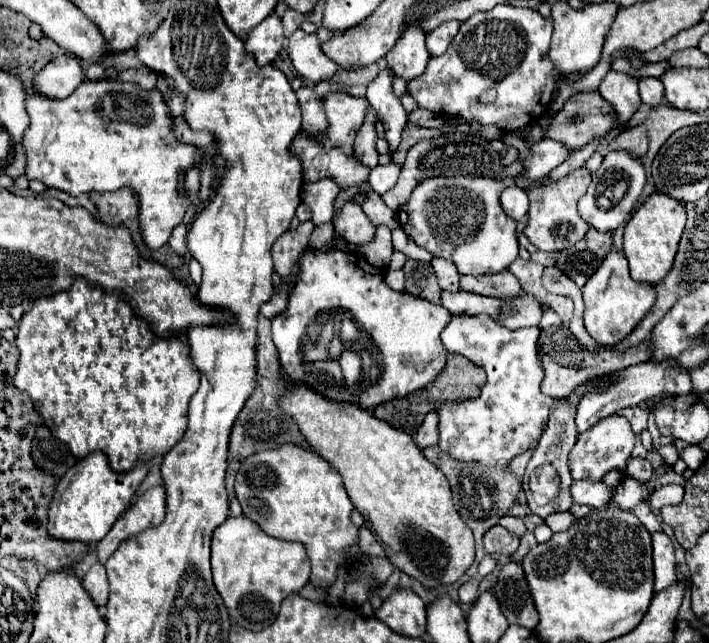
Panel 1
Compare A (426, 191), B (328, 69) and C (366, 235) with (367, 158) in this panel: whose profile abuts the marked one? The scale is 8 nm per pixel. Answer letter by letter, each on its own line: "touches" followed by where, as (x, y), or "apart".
A: apart
B: apart
C: apart

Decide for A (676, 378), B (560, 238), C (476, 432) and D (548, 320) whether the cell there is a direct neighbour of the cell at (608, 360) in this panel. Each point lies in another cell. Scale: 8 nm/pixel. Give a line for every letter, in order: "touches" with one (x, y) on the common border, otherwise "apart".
A: touches (622, 369)
B: apart
C: touches (543, 370)
D: touches (551, 327)

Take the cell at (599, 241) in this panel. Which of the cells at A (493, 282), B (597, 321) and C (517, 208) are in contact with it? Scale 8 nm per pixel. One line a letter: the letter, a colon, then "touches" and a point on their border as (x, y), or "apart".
A: apart
B: touches (597, 268)
C: apart

